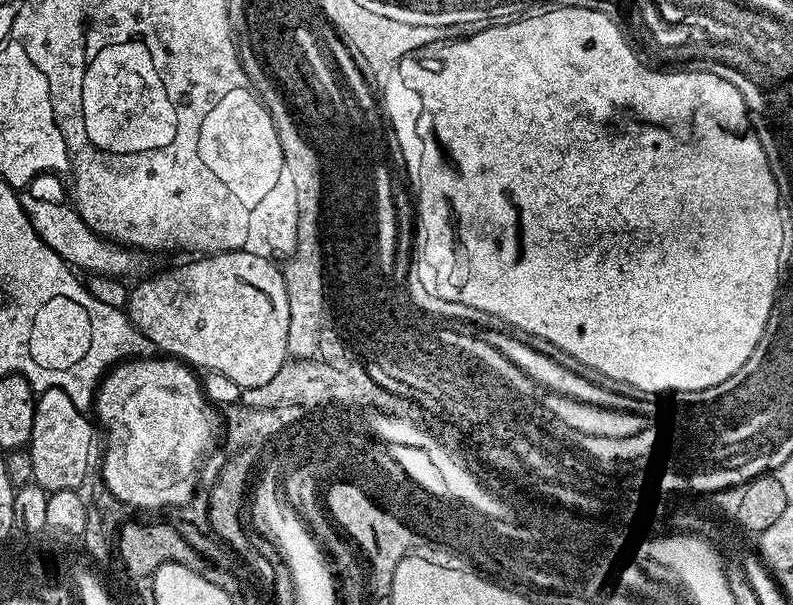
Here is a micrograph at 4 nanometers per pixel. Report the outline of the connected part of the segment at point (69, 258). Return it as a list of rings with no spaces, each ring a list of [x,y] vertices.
[[[24,194],[20,196],[20,205],[24,208],[30,226],[34,226],[38,238],[42,238],[42,242],[46,242],[46,246],[50,246],[50,250],[54,250],[54,254],[61,256],[73,269],[85,268],[85,273],[88,274],[124,278],[135,266],[133,249],[90,230],[90,226],[86,226],[86,222],[71,203],[59,204],[58,201],[47,200],[44,196]]]

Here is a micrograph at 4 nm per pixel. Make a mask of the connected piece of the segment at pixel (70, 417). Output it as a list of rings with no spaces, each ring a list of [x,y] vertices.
[[[48,388],[37,395],[32,438],[28,441],[26,450],[34,462],[33,481],[45,492],[51,494],[83,489],[84,479],[88,476],[88,465],[94,460],[90,456],[94,440],[92,424],[88,418],[60,388]]]

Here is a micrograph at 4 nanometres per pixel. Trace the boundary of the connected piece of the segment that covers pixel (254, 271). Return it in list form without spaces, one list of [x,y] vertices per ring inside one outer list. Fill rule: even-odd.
[[[243,250],[234,252],[217,252],[215,254],[204,254],[199,258],[192,258],[189,264],[180,264],[177,268],[172,268],[169,272],[160,272],[157,276],[152,276],[149,280],[141,282],[137,288],[131,289],[128,297],[128,307],[126,309],[128,319],[132,321],[132,325],[141,332],[146,338],[150,338],[150,342],[161,353],[167,354],[172,358],[179,358],[188,366],[197,364],[200,370],[209,372],[217,372],[218,374],[226,374],[226,378],[230,378],[234,382],[238,382],[241,390],[250,387],[260,387],[273,378],[274,374],[283,366],[284,362],[289,359],[288,351],[288,331],[290,330],[290,302],[286,294],[286,282],[284,281],[284,273],[279,267],[276,268],[271,259],[258,254],[250,254]]]

